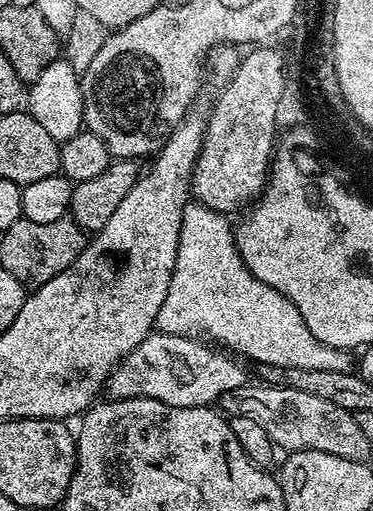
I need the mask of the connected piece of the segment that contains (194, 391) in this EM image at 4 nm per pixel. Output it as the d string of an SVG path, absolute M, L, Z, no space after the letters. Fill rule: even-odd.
M152 331L148 337L133 350L125 355L123 360L111 370L106 382L112 398L121 397L152 397L158 401L169 403L173 407L197 407L198 405L214 406L229 391L240 389L248 384L247 373L231 357L223 353L217 353L207 345L194 341L194 336L179 336L177 334L165 334Z

